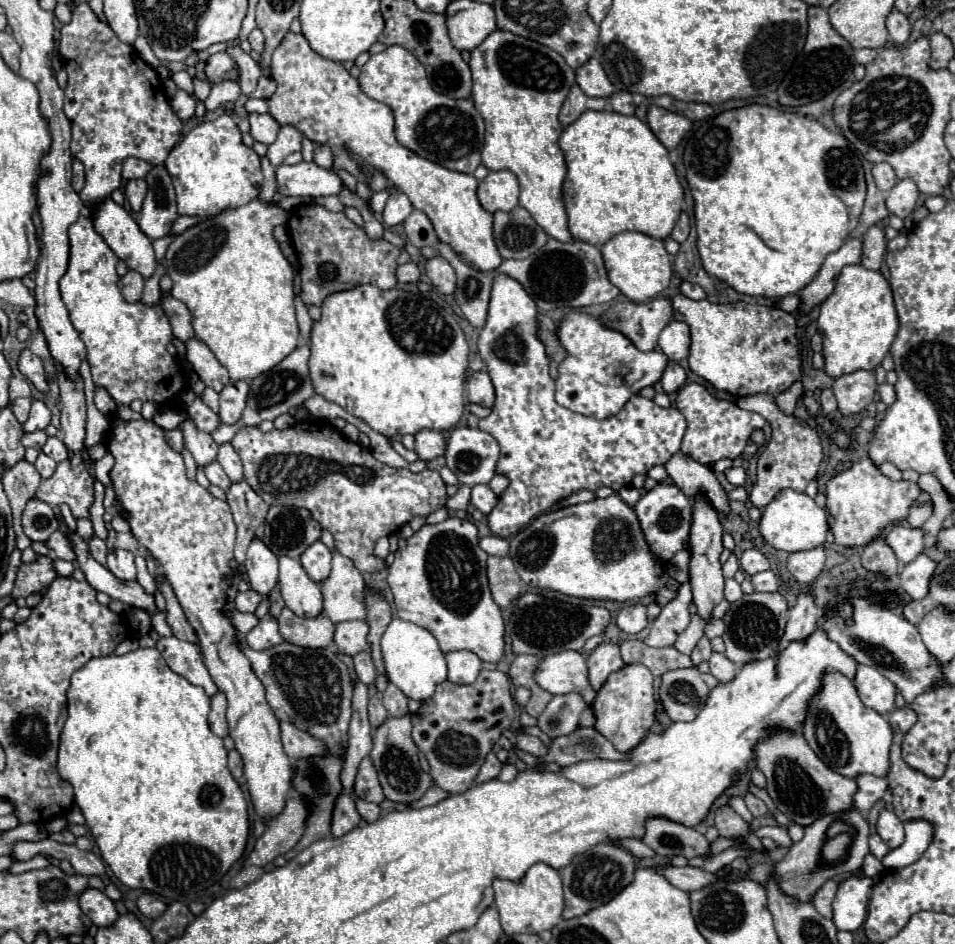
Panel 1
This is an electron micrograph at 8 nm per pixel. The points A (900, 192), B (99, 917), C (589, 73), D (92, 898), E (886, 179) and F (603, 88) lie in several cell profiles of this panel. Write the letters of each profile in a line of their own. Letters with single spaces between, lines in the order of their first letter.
A
B D
C F
E

